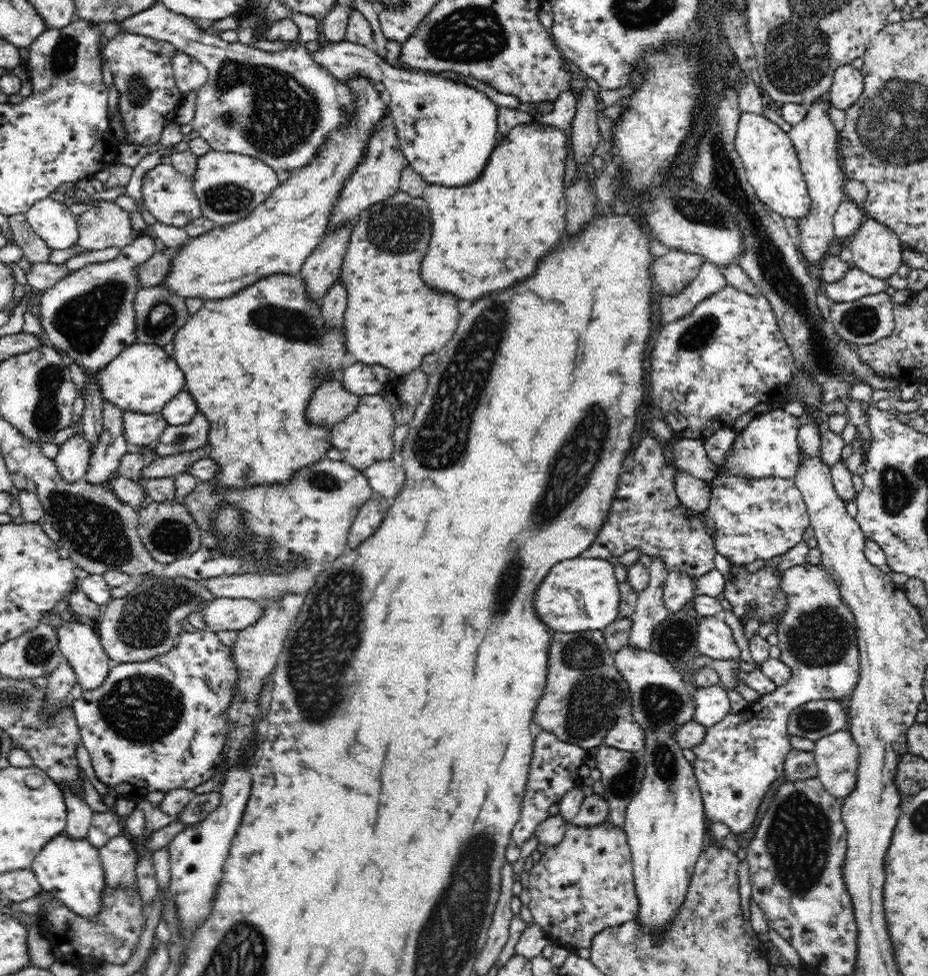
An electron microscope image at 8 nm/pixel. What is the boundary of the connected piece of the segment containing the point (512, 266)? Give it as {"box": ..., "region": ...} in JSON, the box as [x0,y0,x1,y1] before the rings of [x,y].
{"box":[420,119,567,302],"region":[[[533,119],[531,122],[520,124],[516,128],[508,132],[508,136],[504,136],[502,142],[494,144],[494,150],[492,150],[492,156],[490,156],[490,162],[486,164],[486,168],[482,170],[482,178],[466,184],[466,186],[458,186],[458,188],[448,188],[447,186],[438,186],[437,184],[430,184],[425,188],[423,199],[428,205],[431,216],[431,238],[430,246],[428,246],[428,254],[426,258],[422,260],[422,268],[420,268],[420,278],[434,290],[440,290],[440,292],[448,292],[452,296],[456,296],[458,300],[468,300],[468,302],[474,302],[482,296],[488,296],[486,292],[500,292],[500,290],[506,290],[510,286],[514,286],[516,282],[522,282],[530,276],[534,276],[534,268],[536,264],[548,256],[550,250],[554,250],[558,246],[558,242],[562,240],[562,236],[566,237],[566,209],[567,204],[565,200],[565,188],[564,187],[564,171],[565,171],[565,158],[567,155],[567,144],[564,131],[556,129],[556,127],[542,124]]]}

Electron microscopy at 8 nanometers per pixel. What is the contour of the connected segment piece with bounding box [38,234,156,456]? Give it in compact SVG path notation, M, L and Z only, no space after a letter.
M143 234L142 236L136 237L136 239L134 239L134 242L132 242L132 244L128 244L128 246L126 246L126 248L122 248L122 250L120 250L120 254L118 254L118 256L116 256L116 258L114 258L114 260L110 260L110 262L98 262L98 264L86 264L86 266L84 266L84 268L80 268L80 270L76 270L76 272L71 272L71 274L67 277L64 278L61 282L58 282L56 284L54 284L54 286L52 286L52 288L48 288L48 290L43 291L44 294L42 294L42 298L40 298L40 316L38 317L42 327L44 329L44 334L45 334L45 341L49 344L51 344L52 346L54 346L56 349L58 349L60 352L67 354L70 358L72 358L72 360L74 360L74 362L76 364L78 364L78 366L80 366L80 369L82 369L82 372L84 372L84 375L86 375L86 379L85 379L85 408L83 410L83 415L81 416L81 424L83 426L83 435L84 437L86 437L86 439L88 439L88 443L90 443L90 449L92 449L92 454L90 454L90 456L93 455L93 450L95 449L95 444L98 442L98 437L100 436L101 430L103 429L103 422L102 422L102 409L103 409L103 402L104 397L102 397L102 389L100 389L100 383L98 383L98 379L97 379L97 375L99 371L102 371L108 364L109 362L112 362L112 360L114 360L121 352L122 350L124 350L127 346L130 346L131 344L136 343L136 311L135 311L135 299L137 296L137 290L139 289L139 285L140 285L140 281L138 281L138 277L137 276L137 267L140 267L144 262L147 262L149 260L149 258L152 258L152 256L154 256L154 254L156 254L156 245L154 245L154 238L152 237L148 237L147 235Z

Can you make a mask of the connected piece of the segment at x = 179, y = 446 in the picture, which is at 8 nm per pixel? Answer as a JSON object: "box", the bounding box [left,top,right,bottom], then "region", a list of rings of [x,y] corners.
{"box":[153,410,210,457],"region":[[[199,410],[187,425],[168,425],[153,447],[154,454],[160,457],[175,455],[208,445],[209,424],[210,421]]]}

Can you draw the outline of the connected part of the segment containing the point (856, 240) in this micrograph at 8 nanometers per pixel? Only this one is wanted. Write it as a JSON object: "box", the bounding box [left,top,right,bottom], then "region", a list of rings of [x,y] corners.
{"box":[849,217,902,280],"region":[[[866,217],[853,235],[849,248],[856,267],[873,278],[886,280],[902,263],[902,246],[894,230]]]}

